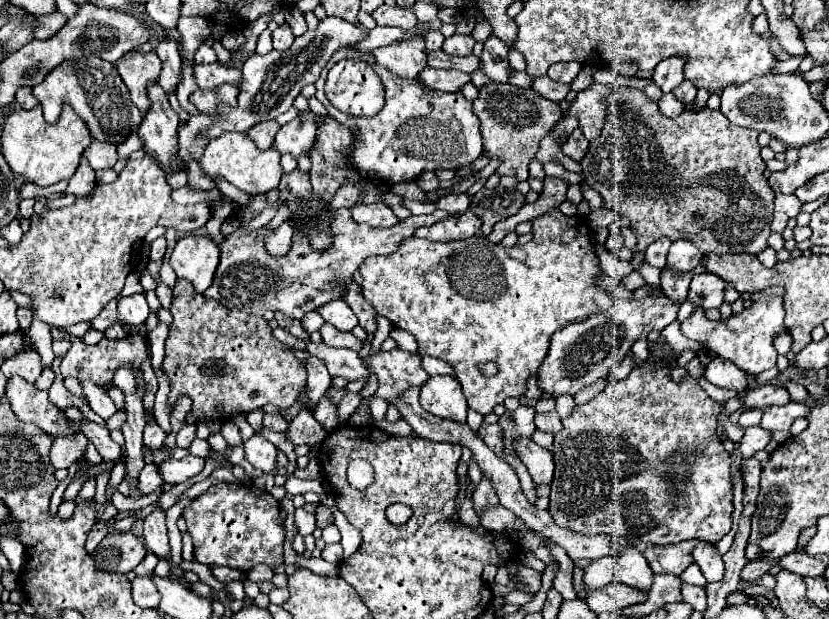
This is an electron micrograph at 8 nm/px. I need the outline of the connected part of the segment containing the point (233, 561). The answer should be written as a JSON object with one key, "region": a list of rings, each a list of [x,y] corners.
{"region":[[[227,482],[213,484],[183,510],[183,518],[195,544],[195,560],[201,564],[229,566],[243,572],[257,564],[271,568],[283,564],[285,528],[279,516],[279,502],[261,488]]]}

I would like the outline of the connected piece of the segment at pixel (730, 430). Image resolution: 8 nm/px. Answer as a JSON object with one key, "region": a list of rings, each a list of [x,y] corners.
{"region":[[[722,411],[717,417],[718,424],[722,425],[726,431],[727,437],[735,443],[739,443],[743,434],[745,432],[744,428],[739,427],[736,424],[733,424],[728,419],[728,416]]]}

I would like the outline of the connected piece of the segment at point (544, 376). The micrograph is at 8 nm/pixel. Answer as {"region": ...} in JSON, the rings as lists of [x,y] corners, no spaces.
{"region":[[[645,296],[643,300],[615,300],[615,304],[589,320],[569,324],[567,328],[551,336],[549,354],[539,368],[539,388],[553,398],[561,394],[577,394],[583,386],[589,386],[605,376],[623,360],[631,350],[633,342],[647,336],[653,330],[663,330],[669,326],[679,312],[679,304],[671,302],[667,296]]]}

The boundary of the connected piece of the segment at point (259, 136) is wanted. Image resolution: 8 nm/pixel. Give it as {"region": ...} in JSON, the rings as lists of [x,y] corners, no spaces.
{"region":[[[273,120],[273,122],[263,122],[263,124],[257,124],[253,126],[251,130],[247,130],[247,134],[255,140],[255,144],[261,148],[261,150],[269,150],[273,146],[273,140],[275,140],[275,134],[281,126]]]}

